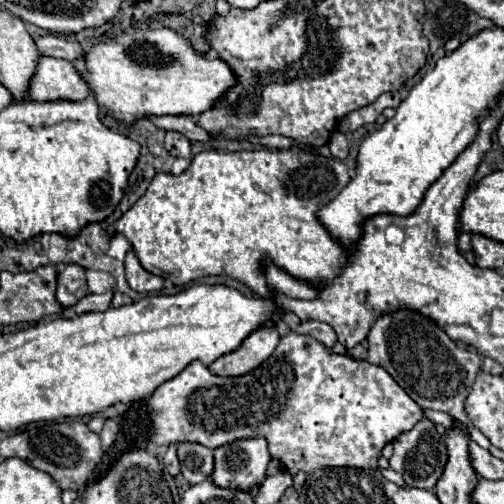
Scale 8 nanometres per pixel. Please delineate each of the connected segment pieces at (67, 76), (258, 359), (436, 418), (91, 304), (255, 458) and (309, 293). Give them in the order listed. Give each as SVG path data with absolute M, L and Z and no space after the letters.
M42 56L30 82L32 100L86 100L90 88L78 68L62 58Z
M264 324L262 328L256 328L250 336L246 336L240 348L236 348L234 352L228 352L226 356L220 356L208 368L218 376L242 376L258 368L274 352L278 340L280 340L280 334L276 326Z
M425 409L424 415L434 423L442 425L444 428L453 426L453 418L449 414Z
M112 292L88 294L82 300L78 300L78 304L74 304L74 312L76 314L84 314L84 312L104 312L106 308L110 308L110 302L112 302Z
M264 438L224 444L214 450L212 484L230 490L252 490L266 478L268 462L270 454Z
M268 266L266 268L266 280L268 280L268 286L290 296L290 298L300 298L300 300L312 300L318 296L318 288L314 288L312 284L308 282L302 282L302 280L296 280L292 278L290 274L286 274L284 270L276 268L276 266Z

